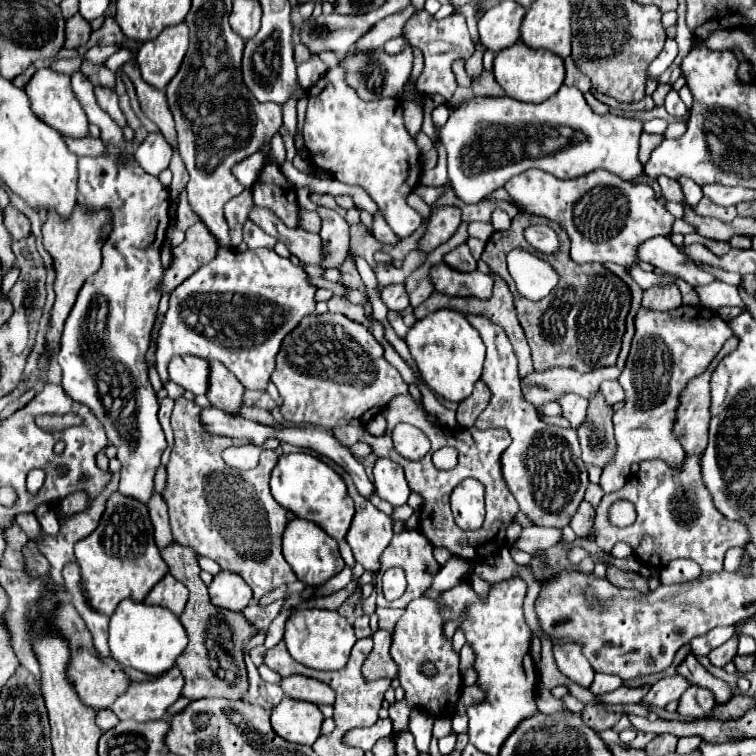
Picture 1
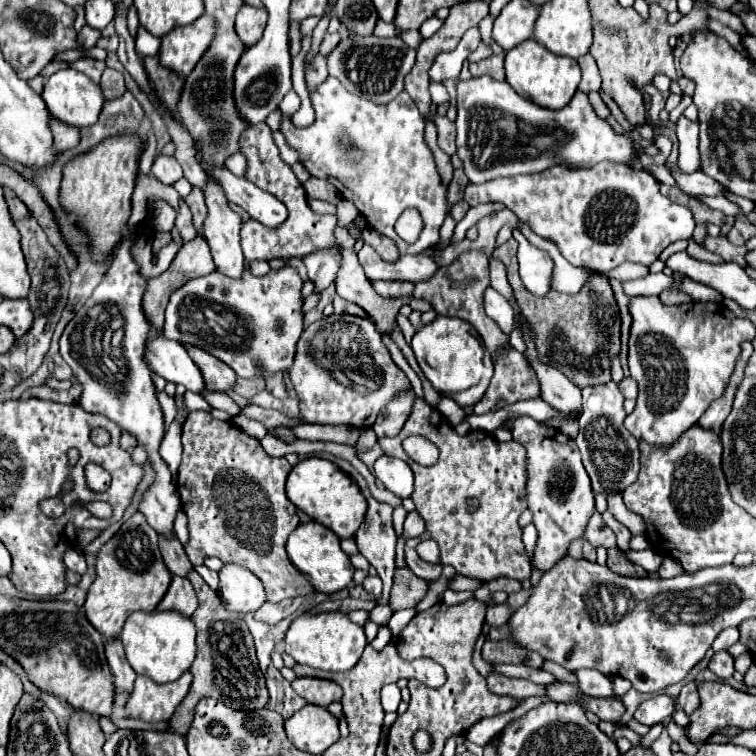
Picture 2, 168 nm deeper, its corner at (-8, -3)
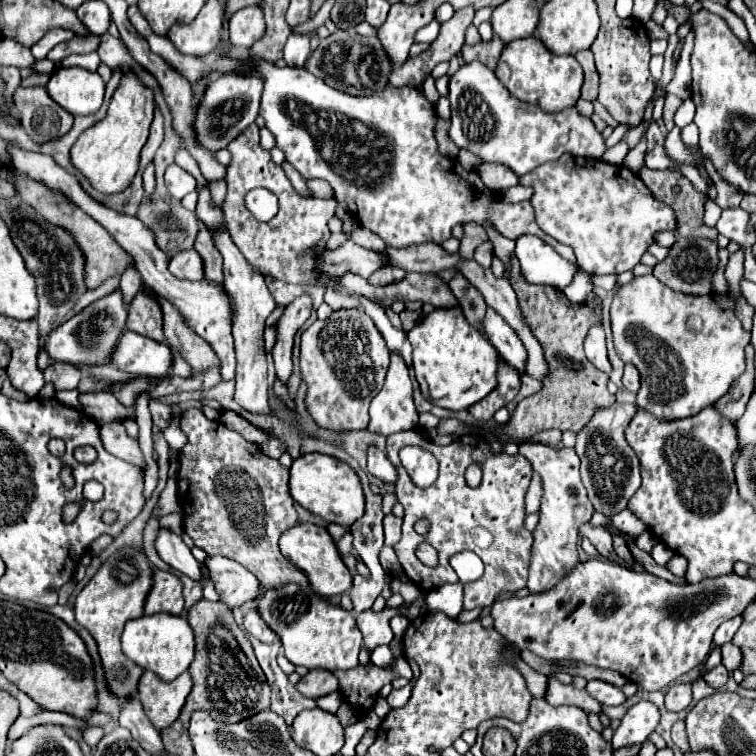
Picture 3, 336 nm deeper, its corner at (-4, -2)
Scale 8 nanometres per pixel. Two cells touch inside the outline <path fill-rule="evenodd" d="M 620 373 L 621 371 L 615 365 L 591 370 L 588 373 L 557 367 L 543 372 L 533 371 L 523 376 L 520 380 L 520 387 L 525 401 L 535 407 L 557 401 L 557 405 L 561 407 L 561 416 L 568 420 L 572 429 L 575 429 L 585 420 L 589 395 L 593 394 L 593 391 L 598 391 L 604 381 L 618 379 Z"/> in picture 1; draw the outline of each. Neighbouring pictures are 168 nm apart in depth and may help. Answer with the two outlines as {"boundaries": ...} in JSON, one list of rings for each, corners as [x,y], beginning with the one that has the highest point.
{"boundaries":[[[[612,365],[588,373],[576,372],[565,368],[551,368],[540,372],[533,371],[520,380],[520,387],[525,401],[535,407],[557,401],[561,394],[574,393],[589,398],[593,391],[598,391],[604,381],[618,379],[621,371]]],[[[574,393],[561,394],[557,398],[557,405],[561,407],[561,416],[568,420],[572,429],[580,426],[585,420],[588,400]]]]}

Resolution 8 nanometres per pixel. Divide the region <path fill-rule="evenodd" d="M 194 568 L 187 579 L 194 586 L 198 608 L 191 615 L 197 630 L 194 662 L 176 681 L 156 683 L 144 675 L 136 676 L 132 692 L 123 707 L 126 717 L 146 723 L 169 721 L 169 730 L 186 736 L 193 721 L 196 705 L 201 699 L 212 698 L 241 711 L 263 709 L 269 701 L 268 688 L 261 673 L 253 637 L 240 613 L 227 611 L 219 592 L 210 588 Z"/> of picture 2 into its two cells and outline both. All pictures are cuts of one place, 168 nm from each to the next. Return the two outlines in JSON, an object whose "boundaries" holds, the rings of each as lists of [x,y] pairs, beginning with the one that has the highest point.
{"boundaries":[[[[194,568],[187,573],[187,579],[194,586],[199,603],[191,615],[197,630],[196,655],[189,668],[193,681],[188,694],[169,719],[169,730],[183,736],[188,734],[196,705],[201,699],[217,699],[236,710],[249,712],[265,708],[269,701],[268,688],[259,668],[254,640],[243,615],[227,611],[219,592],[210,588],[198,574]]],[[[185,671],[176,681],[156,683],[144,675],[136,676],[132,692],[123,707],[126,717],[146,723],[169,721],[190,690],[193,675]]]]}

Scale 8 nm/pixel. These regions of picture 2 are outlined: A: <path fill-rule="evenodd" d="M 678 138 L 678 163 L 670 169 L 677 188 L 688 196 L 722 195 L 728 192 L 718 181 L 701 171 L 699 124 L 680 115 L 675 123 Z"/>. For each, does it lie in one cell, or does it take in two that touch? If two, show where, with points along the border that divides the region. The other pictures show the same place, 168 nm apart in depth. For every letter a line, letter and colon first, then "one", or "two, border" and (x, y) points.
A: two, border (676, 165), (683, 173), (700, 170)

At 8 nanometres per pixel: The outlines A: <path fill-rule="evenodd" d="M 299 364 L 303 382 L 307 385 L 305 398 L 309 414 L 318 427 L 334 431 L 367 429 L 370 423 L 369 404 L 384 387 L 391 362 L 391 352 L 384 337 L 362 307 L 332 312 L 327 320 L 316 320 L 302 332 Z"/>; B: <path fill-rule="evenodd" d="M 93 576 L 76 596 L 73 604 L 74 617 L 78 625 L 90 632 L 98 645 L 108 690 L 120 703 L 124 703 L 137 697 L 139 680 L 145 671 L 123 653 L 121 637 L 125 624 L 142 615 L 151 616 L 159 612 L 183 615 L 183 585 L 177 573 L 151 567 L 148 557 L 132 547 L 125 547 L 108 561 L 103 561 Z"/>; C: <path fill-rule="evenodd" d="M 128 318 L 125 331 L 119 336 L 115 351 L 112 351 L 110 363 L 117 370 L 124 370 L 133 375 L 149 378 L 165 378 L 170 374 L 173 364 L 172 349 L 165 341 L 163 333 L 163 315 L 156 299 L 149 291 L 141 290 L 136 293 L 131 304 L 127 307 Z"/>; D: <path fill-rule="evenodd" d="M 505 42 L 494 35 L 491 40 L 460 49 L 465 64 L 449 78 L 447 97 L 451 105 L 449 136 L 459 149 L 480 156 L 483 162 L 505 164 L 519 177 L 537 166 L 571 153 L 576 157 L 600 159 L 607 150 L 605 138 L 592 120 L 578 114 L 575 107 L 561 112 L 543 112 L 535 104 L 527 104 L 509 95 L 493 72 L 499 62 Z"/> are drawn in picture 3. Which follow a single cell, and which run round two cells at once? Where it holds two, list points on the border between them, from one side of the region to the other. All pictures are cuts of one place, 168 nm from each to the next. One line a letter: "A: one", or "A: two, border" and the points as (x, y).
A: one
B: two, border (152, 567), (151, 585), (143, 601), (142, 611), (144, 614)
C: two, border (125, 329), (146, 335), (152, 339), (164, 341)
D: two, border (466, 63), (478, 60), (492, 70)

